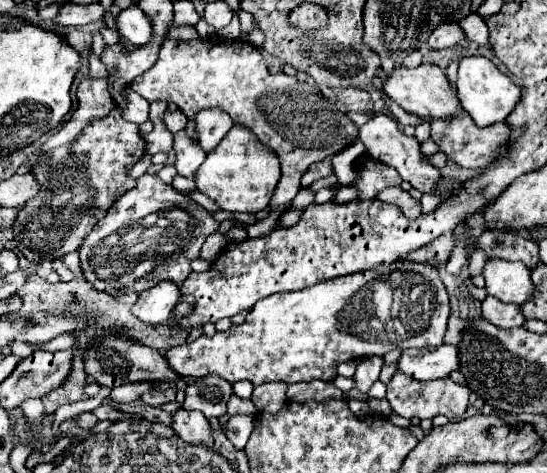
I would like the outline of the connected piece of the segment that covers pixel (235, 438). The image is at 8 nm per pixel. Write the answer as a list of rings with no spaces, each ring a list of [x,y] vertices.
[[[234,415],[226,425],[228,441],[240,451],[246,447],[246,441],[252,431],[252,421],[254,421],[254,415]]]

